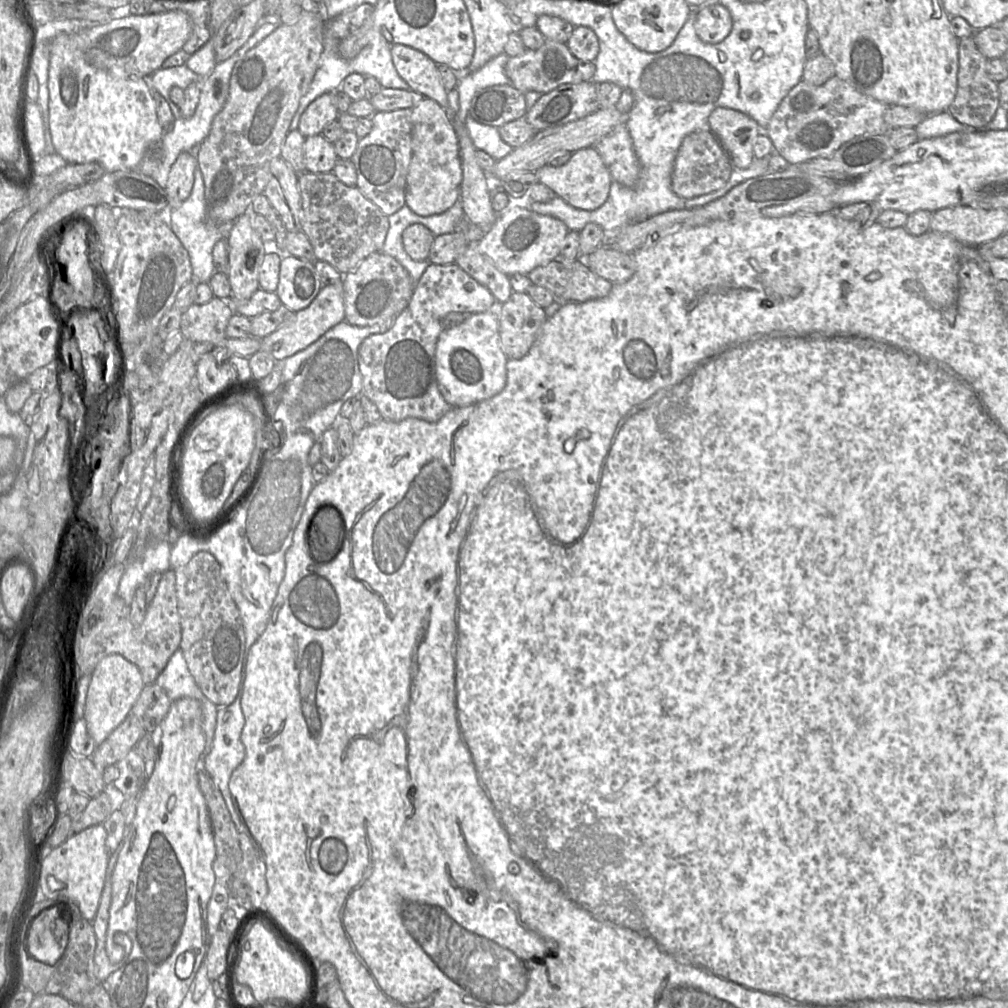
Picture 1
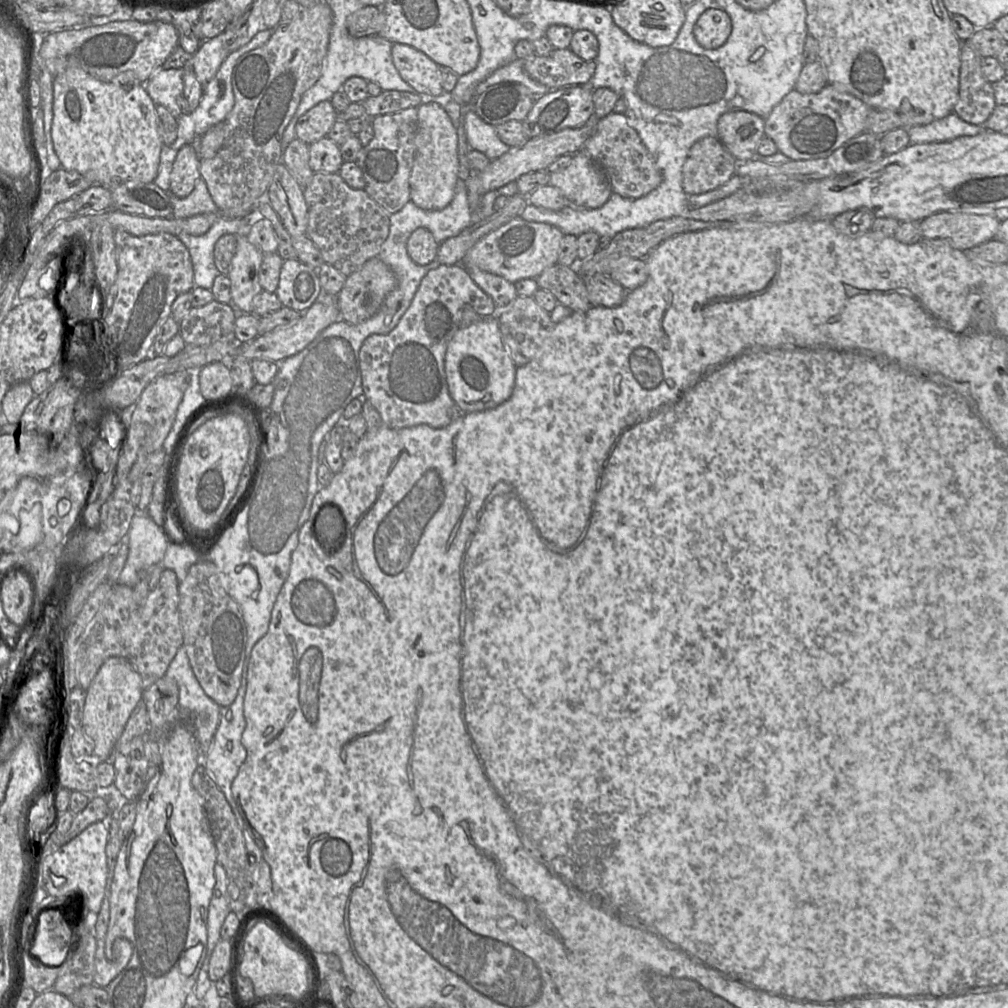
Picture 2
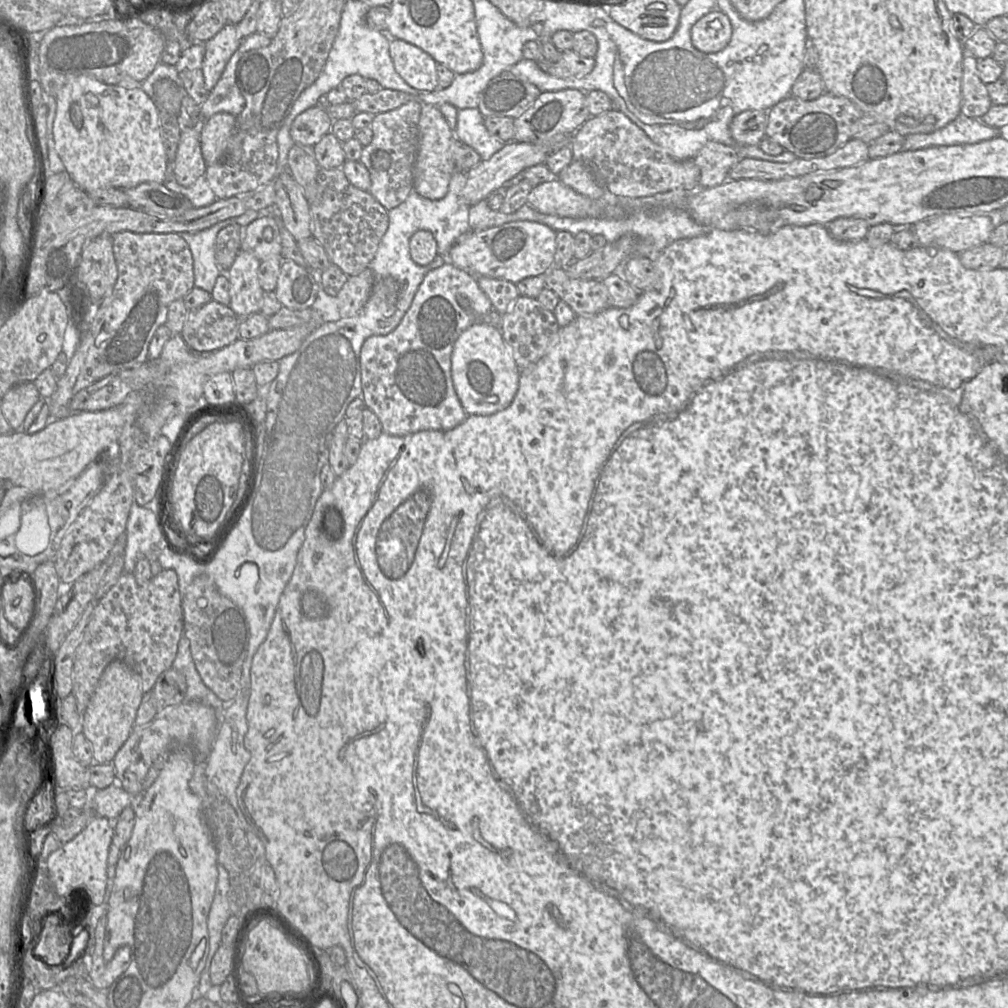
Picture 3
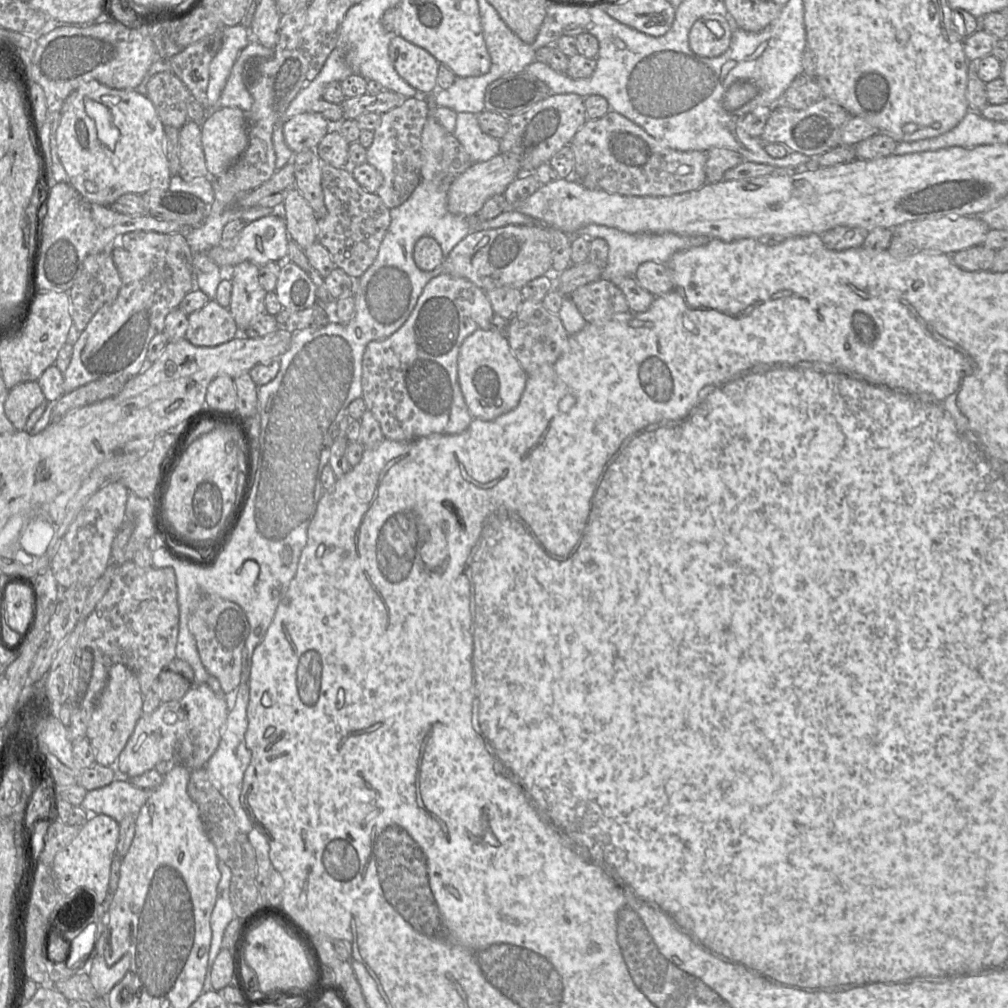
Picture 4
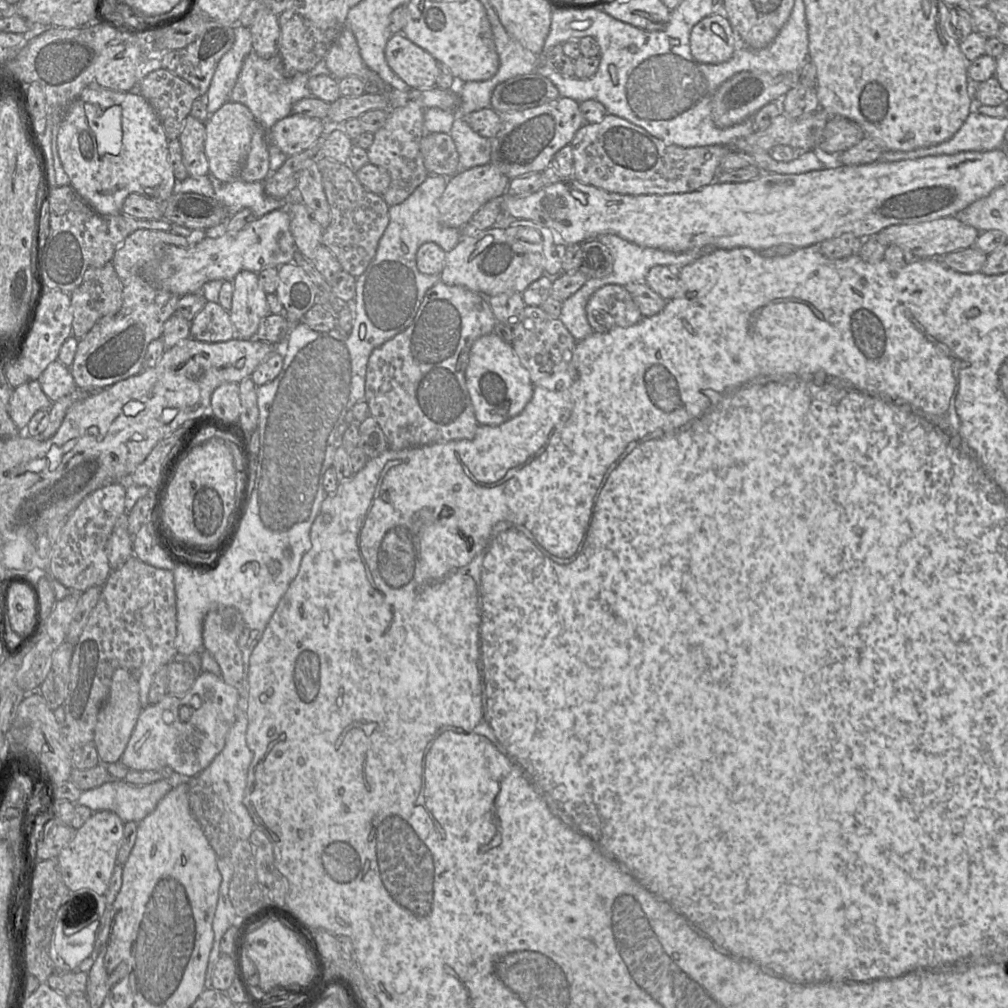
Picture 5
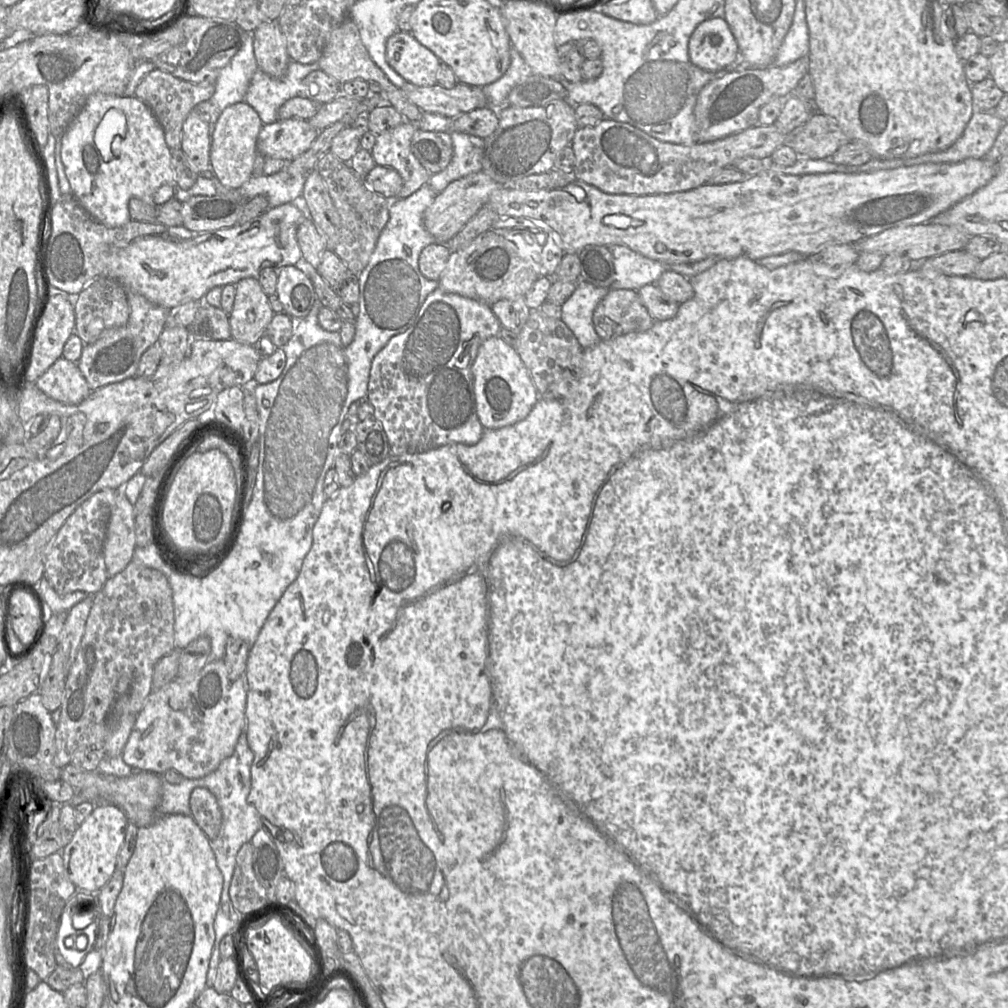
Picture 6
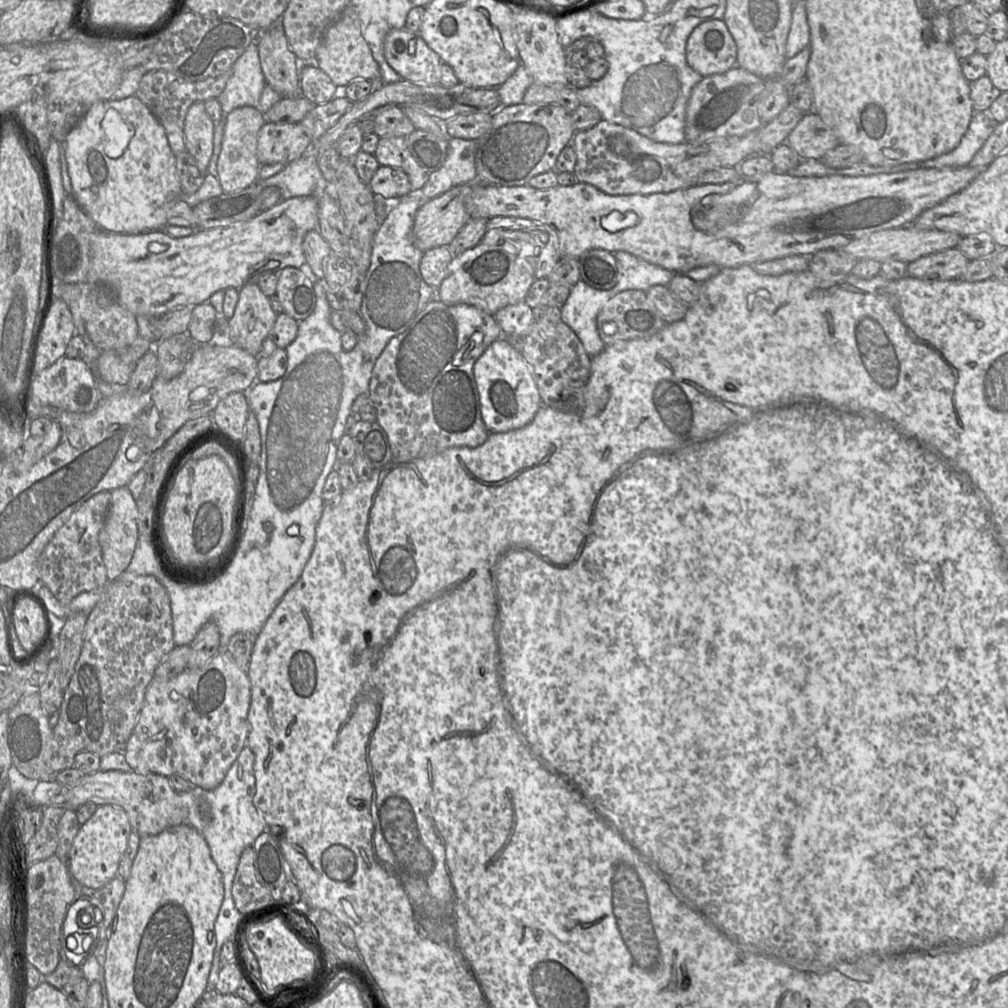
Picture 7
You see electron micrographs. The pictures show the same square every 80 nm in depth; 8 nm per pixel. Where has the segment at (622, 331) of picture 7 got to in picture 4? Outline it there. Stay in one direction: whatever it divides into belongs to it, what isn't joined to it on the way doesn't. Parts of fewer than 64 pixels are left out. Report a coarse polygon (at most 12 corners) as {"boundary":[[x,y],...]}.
{"boundary":[[608,280],[580,286],[573,301],[587,324],[631,312]]}

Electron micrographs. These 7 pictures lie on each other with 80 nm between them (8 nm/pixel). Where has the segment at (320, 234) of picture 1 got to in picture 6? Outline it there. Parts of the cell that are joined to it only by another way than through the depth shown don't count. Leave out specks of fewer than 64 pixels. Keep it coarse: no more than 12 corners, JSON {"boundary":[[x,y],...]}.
{"boundary":[[330,151],[316,170],[341,218],[332,251],[352,274],[368,265],[389,201]]}

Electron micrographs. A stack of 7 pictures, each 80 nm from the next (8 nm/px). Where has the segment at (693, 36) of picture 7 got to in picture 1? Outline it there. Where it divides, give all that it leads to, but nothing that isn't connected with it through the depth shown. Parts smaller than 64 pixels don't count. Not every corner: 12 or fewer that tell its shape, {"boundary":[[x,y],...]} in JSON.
{"boundary":[[709,1],[695,10],[695,31],[706,44],[732,30],[726,7]]}

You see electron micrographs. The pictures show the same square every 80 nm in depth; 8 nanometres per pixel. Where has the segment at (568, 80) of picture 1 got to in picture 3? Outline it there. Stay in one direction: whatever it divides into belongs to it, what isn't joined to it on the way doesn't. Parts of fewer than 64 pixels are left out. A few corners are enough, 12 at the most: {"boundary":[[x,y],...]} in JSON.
{"boundary":[[563,51],[555,63],[537,63],[551,76],[576,79],[588,75],[594,58]]}

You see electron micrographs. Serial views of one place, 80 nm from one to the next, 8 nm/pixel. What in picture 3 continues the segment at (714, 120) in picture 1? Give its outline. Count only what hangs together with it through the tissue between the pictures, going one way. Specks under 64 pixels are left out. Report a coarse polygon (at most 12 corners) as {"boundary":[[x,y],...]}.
{"boundary":[[768,112],[737,114],[730,132],[739,146],[759,145]]}

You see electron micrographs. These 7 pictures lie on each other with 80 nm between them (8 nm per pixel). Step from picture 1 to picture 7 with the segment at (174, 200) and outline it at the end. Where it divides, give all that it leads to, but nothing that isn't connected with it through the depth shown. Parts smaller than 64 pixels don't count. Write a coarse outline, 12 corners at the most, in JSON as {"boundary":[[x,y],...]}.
{"boundary":[[202,101],[184,120],[186,151],[207,169],[214,122]]}

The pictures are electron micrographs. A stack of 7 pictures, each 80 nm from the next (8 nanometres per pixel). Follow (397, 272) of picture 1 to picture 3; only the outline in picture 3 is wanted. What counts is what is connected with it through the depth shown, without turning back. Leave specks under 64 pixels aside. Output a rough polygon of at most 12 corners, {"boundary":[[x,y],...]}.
{"boundary":[[370,267],[348,276],[337,295],[341,318],[356,316],[373,286]]}

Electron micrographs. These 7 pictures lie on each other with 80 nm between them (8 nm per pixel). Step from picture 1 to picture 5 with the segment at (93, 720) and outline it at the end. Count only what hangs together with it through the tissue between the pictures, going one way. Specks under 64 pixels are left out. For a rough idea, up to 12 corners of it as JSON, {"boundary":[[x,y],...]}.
{"boundary":[[112,675],[93,744],[100,763],[120,761],[142,711],[139,685]]}

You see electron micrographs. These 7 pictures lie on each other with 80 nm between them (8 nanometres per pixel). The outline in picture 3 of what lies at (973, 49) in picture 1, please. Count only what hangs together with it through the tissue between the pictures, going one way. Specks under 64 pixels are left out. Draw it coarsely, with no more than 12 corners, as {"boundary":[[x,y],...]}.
{"boundary":[[964,55],[960,113],[981,118],[992,106],[978,59]]}

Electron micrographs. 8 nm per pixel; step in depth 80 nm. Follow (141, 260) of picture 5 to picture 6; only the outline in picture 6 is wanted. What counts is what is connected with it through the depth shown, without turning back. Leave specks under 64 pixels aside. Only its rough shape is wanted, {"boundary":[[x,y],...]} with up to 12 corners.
{"boundary":[[127,291],[127,324],[85,344],[91,391],[136,376],[170,309]]}

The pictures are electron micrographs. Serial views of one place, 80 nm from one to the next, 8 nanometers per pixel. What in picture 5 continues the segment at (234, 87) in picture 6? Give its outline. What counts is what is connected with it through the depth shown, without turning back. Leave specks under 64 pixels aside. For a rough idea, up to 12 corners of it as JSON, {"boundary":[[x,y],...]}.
{"boundary":[[234,26],[205,95],[209,115],[230,101],[251,52],[250,27]]}

